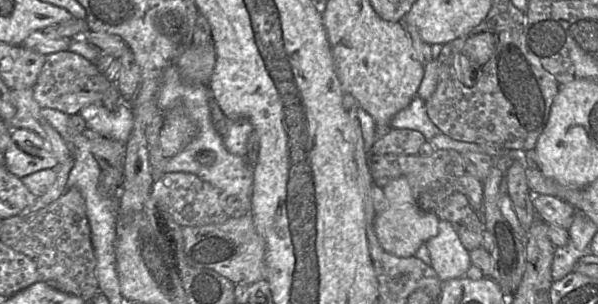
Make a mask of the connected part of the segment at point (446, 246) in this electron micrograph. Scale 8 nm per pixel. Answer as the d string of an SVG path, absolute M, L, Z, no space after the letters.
M440 219L437 235L425 245L430 252L430 266L443 282L466 276L472 265L470 253L450 222Z

